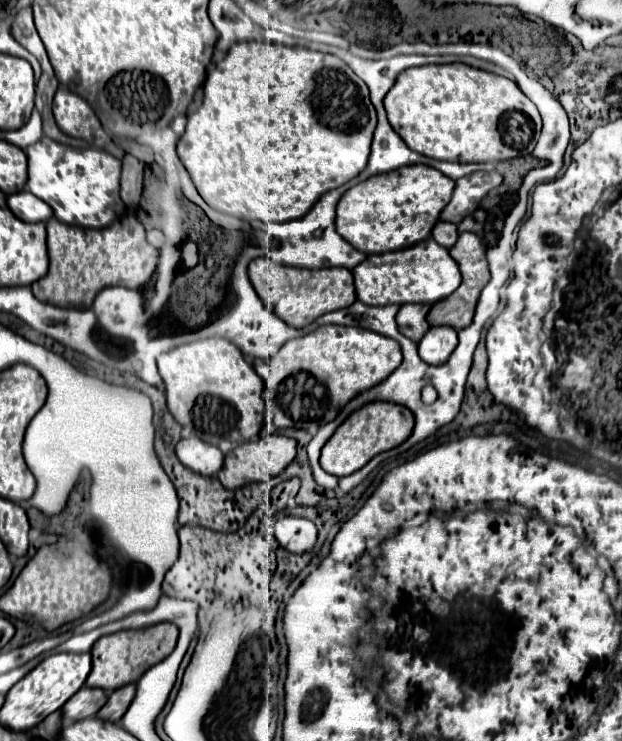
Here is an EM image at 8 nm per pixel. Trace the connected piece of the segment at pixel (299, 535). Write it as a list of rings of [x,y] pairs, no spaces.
[[[280,516],[274,524],[274,530],[280,546],[294,554],[308,552],[318,540],[314,522],[300,516]]]

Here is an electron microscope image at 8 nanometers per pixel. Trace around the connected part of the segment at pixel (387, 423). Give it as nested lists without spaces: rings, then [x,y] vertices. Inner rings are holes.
[[[370,402],[352,412],[334,432],[334,436],[322,448],[320,464],[328,474],[338,478],[350,476],[368,464],[376,454],[392,450],[400,446],[414,428],[414,414],[406,406],[398,406],[394,402]]]

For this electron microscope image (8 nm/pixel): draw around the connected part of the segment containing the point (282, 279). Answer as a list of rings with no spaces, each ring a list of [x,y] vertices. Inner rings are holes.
[[[260,256],[250,262],[248,276],[258,296],[264,300],[264,304],[272,306],[278,318],[290,324],[292,328],[304,328],[312,324],[318,316],[350,306],[356,300],[354,278],[348,268],[322,268],[322,270],[302,268],[300,270],[292,266],[280,266],[268,260],[268,256]]]

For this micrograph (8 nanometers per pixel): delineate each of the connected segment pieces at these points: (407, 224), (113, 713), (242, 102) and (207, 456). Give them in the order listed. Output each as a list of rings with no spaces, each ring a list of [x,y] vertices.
[[[418,164],[386,174],[376,174],[350,188],[336,208],[336,230],[364,254],[400,250],[426,240],[454,190],[454,182],[442,172]]]
[[[126,684],[124,688],[118,688],[116,692],[110,694],[108,704],[98,712],[98,718],[106,722],[120,722],[128,706],[132,704],[134,696],[136,696],[136,684]]]
[[[240,42],[234,44],[226,58],[216,64],[216,68],[208,74],[204,82],[204,102],[202,106],[188,116],[186,132],[178,140],[178,156],[188,170],[196,190],[200,196],[218,212],[236,216],[240,220],[262,220],[262,222],[288,222],[302,218],[316,200],[326,194],[328,190],[334,190],[336,186],[346,184],[354,176],[358,176],[370,156],[370,144],[372,144],[372,132],[376,128],[376,110],[370,102],[368,86],[366,82],[352,72],[348,64],[344,64],[340,58],[324,52],[312,52],[311,49],[302,46],[286,46],[282,44],[270,44],[270,42]]]
[[[196,436],[180,440],[180,444],[176,446],[176,456],[186,468],[202,476],[218,474],[224,464],[224,454],[216,446],[206,444]]]

